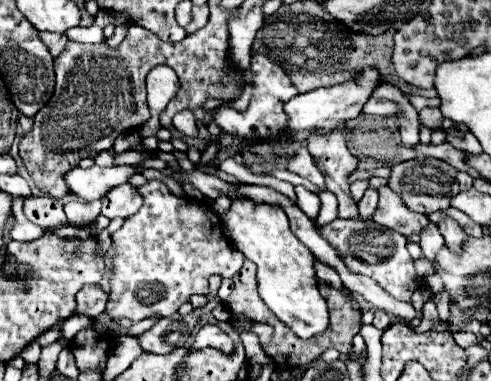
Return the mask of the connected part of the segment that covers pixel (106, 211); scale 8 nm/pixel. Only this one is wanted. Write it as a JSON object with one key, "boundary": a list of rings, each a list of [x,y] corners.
{"boundary":[[[122,184],[102,198],[102,214],[106,218],[128,218],[142,208],[142,194],[132,184]]]}

